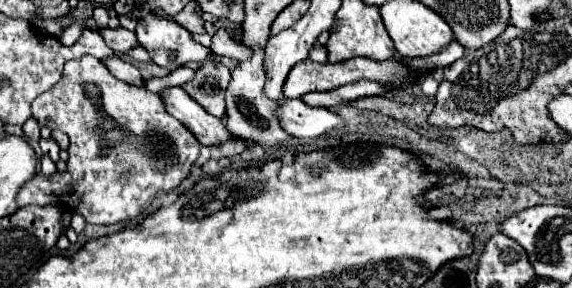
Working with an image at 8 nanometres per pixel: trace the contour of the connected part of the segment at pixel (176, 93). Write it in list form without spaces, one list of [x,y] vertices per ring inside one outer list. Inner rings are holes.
[[[179,86],[165,88],[159,92],[159,96],[163,100],[167,114],[171,114],[185,128],[189,128],[203,146],[223,144],[229,138],[233,138],[227,132],[223,120],[207,114],[197,102],[193,102],[193,98],[189,98],[189,94],[183,88],[179,88]]]

